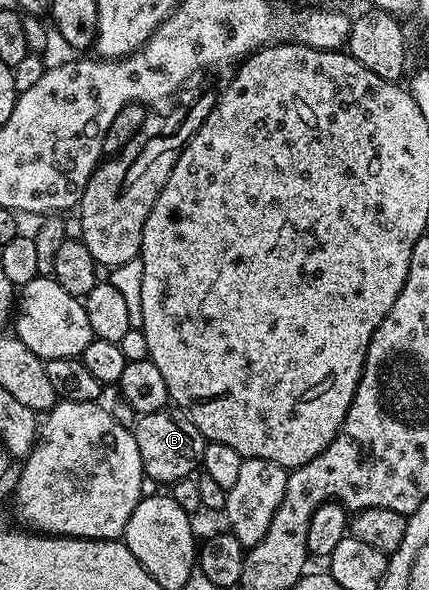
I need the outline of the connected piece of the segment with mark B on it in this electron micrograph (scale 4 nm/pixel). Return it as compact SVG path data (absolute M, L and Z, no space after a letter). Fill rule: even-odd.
M166 407L154 414L140 416L135 421L134 435L144 475L149 481L157 480L160 484L171 486L180 479L191 477L201 467L206 441L198 426L194 426L192 419L183 411Z

